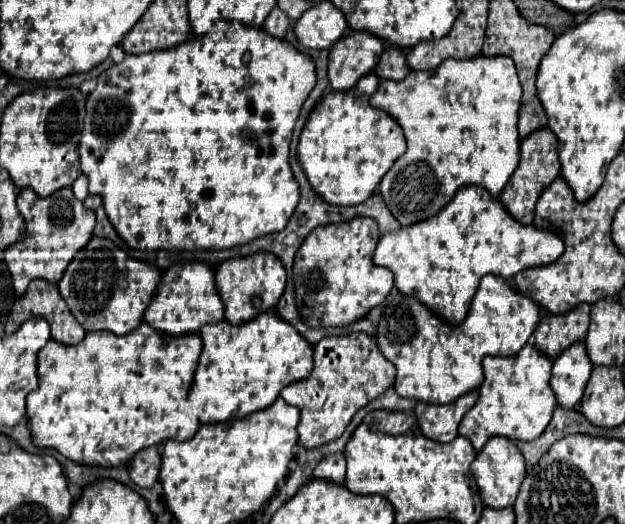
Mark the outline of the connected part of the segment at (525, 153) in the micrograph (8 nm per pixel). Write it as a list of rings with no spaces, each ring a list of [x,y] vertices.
[[[539,128],[537,132],[533,132],[521,140],[519,166],[513,172],[513,176],[509,178],[509,182],[505,186],[505,194],[501,192],[499,200],[505,204],[507,212],[513,218],[517,218],[521,224],[531,224],[537,198],[559,176],[559,172],[561,172],[561,164],[559,164],[559,154],[557,154],[557,136],[553,136],[551,128]]]

